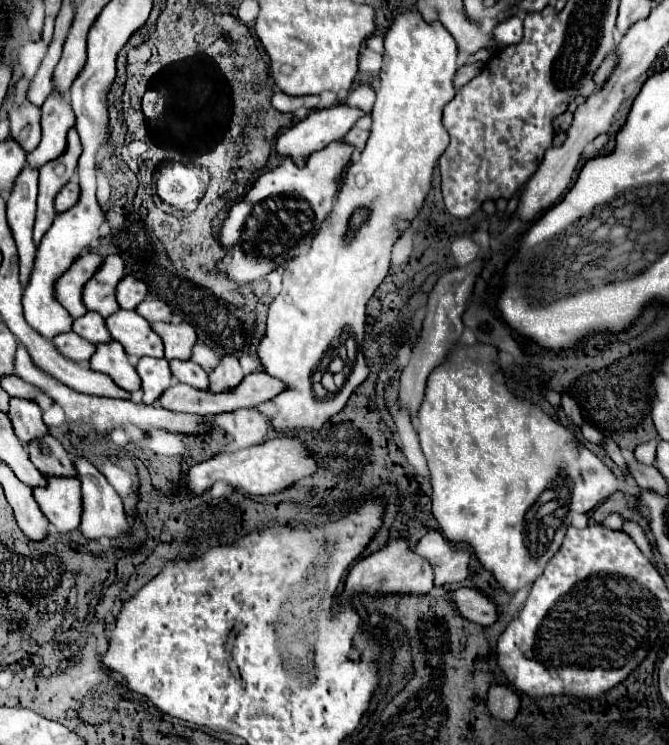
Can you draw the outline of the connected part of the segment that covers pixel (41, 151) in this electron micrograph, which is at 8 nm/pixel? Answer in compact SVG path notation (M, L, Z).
M56 90L42 104L42 142L28 154L26 162L34 168L58 158L66 148L66 132L74 126L74 112L70 100Z

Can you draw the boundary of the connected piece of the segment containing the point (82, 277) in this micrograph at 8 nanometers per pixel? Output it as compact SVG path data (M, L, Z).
M82 252L70 268L56 278L54 284L54 296L56 300L70 312L72 318L78 318L86 312L86 306L82 304L82 288L90 280L90 276L98 270L102 262L102 256L96 252Z

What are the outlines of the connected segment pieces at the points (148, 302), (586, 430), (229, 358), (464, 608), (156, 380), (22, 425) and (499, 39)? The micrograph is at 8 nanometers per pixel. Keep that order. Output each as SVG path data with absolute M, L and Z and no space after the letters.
M150 294L146 297L146 300L142 300L138 304L136 312L140 316L144 316L148 322L158 322L158 320L170 322L170 314L172 314L170 308L164 302L158 300L158 298L154 298L154 296L150 296Z
M584 422L584 426L582 426L582 434L584 434L584 438L586 438L590 444L604 446L604 444L602 444L602 442L604 442L604 436L602 436L594 426L590 426L590 424Z
M224 354L218 366L208 374L210 376L210 390L222 392L228 388L234 388L244 378L240 362L234 354Z
M458 588L448 594L450 604L456 608L456 612L466 618L468 622L476 622L482 626L490 626L496 622L496 606L482 596L478 590L472 588Z
M140 358L136 372L142 380L144 390L144 404L152 404L156 398L162 396L164 390L174 384L174 376L170 376L170 362L166 358Z
M10 398L8 418L12 420L14 432L22 442L40 438L48 432L42 422L42 410L36 402L26 402L26 398Z
M510 16L502 22L498 22L492 30L492 38L496 44L516 44L522 40L522 20L518 16Z

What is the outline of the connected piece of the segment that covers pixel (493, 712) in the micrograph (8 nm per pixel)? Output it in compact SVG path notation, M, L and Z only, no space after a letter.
M492 686L486 698L486 708L490 716L502 722L510 722L520 708L520 696L508 688L510 686Z

